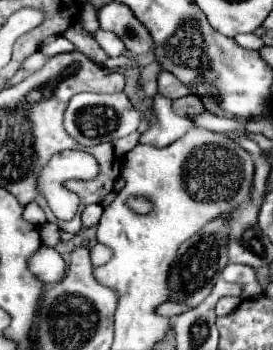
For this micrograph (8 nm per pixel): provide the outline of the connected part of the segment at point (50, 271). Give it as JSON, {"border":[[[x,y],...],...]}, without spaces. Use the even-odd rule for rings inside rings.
{"border":[[[41,245],[41,249],[29,259],[29,269],[43,283],[59,283],[63,279],[63,273],[67,273],[63,257],[47,245]]]}

